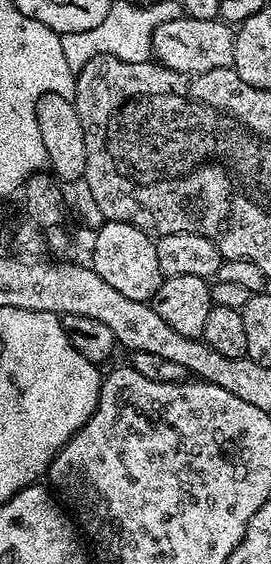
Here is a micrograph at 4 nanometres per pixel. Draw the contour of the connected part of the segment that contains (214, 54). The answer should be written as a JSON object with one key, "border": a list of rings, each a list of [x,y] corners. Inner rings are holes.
{"border":[[[184,17],[165,21],[153,33],[151,49],[154,58],[163,66],[177,73],[200,75],[213,69],[234,68],[233,45],[236,28],[232,24],[218,19],[193,19]]]}

